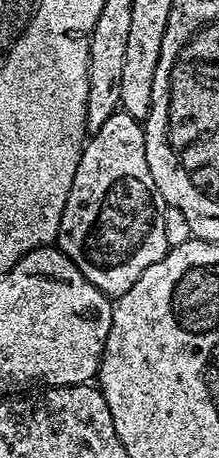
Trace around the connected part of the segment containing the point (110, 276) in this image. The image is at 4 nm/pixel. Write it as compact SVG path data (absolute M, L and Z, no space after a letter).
M118 109L114 115L107 117L99 133L88 136L81 149L75 181L71 181L71 193L67 193L67 201L63 205L56 246L79 269L79 273L95 285L95 289L110 297L120 297L169 251L171 240L165 228L165 211L167 204L155 185L155 177L151 177L151 165L147 165L142 120Z

